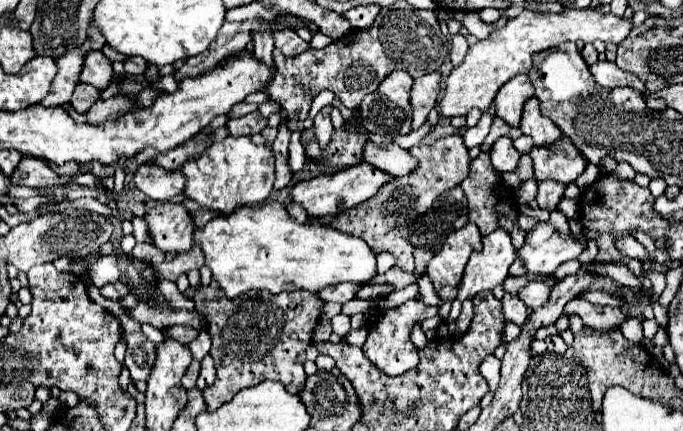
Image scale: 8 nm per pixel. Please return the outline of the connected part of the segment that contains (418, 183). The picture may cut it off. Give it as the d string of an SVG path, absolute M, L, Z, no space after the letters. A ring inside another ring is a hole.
M461 134L445 136L433 144L419 144L409 152L419 160L419 166L415 168L415 172L387 182L371 200L343 214L337 214L333 226L339 228L341 232L363 236L363 240L369 244L369 248L375 254L391 252L397 258L397 266L413 272L413 246L409 244L413 222L431 208L435 198L439 198L443 192L455 188L457 184L461 184L463 178L467 178L471 158L469 158L467 146L463 144Z

